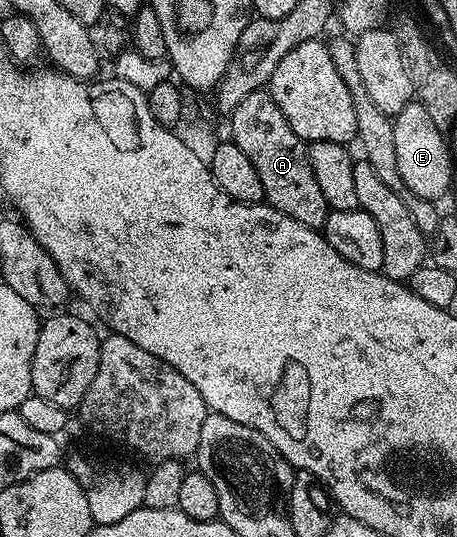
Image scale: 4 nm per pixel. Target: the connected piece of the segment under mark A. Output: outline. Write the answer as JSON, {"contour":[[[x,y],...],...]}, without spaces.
{"contour":[[[267,89],[255,90],[230,115],[232,134],[230,141],[254,164],[258,177],[262,179],[264,202],[273,206],[278,212],[306,224],[311,230],[320,230],[328,219],[329,209],[318,180],[314,180],[314,168],[310,168],[308,146],[303,138],[290,128],[290,120],[282,116],[278,104],[274,104]]]}

